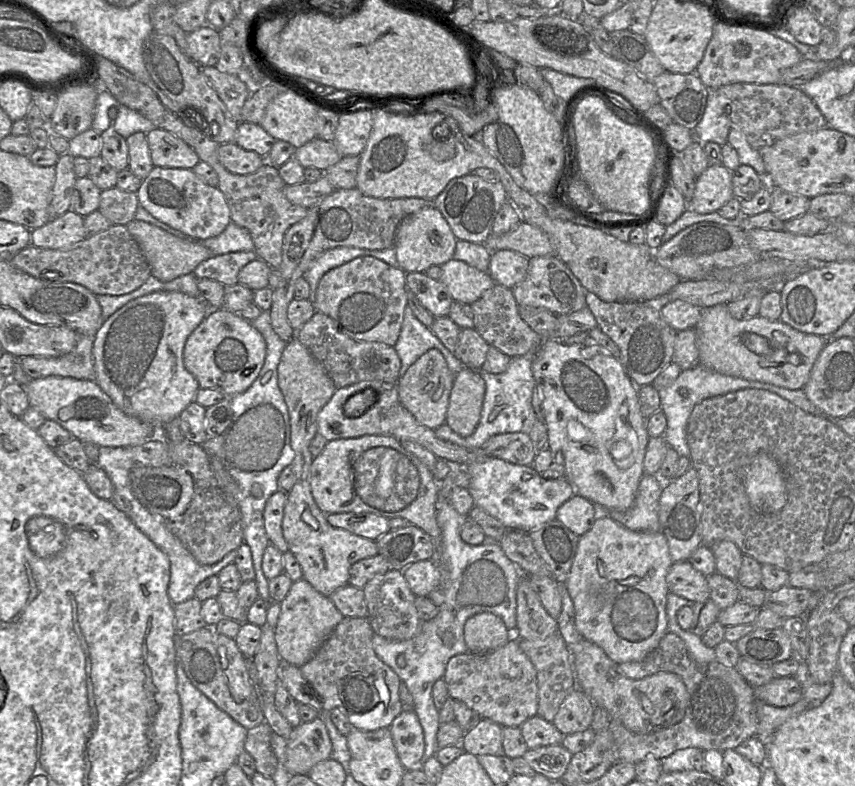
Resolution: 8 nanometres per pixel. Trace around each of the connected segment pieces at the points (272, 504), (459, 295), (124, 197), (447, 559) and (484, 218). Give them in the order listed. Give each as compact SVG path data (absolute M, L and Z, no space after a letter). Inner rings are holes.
M279 489L269 497L263 512L264 526L269 542L282 553L289 549L282 532L286 501L287 492Z
M453 258L441 267L440 281L458 303L470 305L495 285L489 272L481 271L464 261Z
M118 187L102 191L98 210L112 225L127 225L139 206L137 194Z
M437 500L437 523L441 530L441 547L438 565L442 569L442 586L446 593L444 603L439 607L438 614L431 620L424 621L419 634L408 640L391 640L374 634L372 639L373 649L376 655L386 665L388 665L403 681L410 692L414 702L414 712L422 726L425 751L423 762L435 756L438 748L437 732L440 727L439 710L435 707L432 697L432 687L434 683L444 677L446 667L450 658L455 655L468 652L468 647L464 638L465 622L473 615L480 612L492 612L498 615L505 623L508 630L517 633L517 588L521 579L521 573L516 564L511 561L496 541L486 540L479 545L471 545L461 538L461 528L467 516L457 512L449 500ZM405 655L406 665L399 667L397 657Z
M470 173L452 179L433 201L433 205L447 220L457 239L485 243L491 233L496 214L505 201L507 201L507 194L499 181L486 181Z

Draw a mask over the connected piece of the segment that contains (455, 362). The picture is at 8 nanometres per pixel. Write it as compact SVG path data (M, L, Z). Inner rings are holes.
M408 305L404 310L399 337L393 347L401 362L399 377L403 376L409 366L430 349L437 349L441 352L450 371L454 375L465 367L465 365L442 344L431 329L423 325L415 317Z

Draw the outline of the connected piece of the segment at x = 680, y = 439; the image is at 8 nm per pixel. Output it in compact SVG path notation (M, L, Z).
M698 364L691 369L681 371L673 384L661 388L658 391L661 400L661 410L664 412L667 418L667 427L663 437L668 446L674 448L680 457L687 457L691 460L691 452L686 439L686 431L688 418L690 417L695 405L704 399L721 396L729 392L738 391L745 388L758 388L771 391L790 401L809 414L824 416L824 414L807 398L803 389L791 390L765 382L751 381L743 378L728 376Z

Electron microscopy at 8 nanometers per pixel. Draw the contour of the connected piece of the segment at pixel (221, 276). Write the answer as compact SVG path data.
M254 251L231 252L217 255L201 262L193 271L198 279L208 278L222 285L232 286L238 283L240 270L249 262L255 260Z

